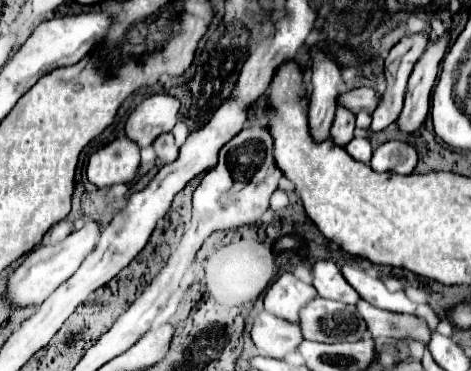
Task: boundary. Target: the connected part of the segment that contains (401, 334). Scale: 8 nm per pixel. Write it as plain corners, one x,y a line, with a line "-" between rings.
365,300
357,302
357,310
361,318
367,322
367,328
375,340
377,338
393,338
393,340
415,338
423,344
429,342
429,326
425,320
417,316
379,310

